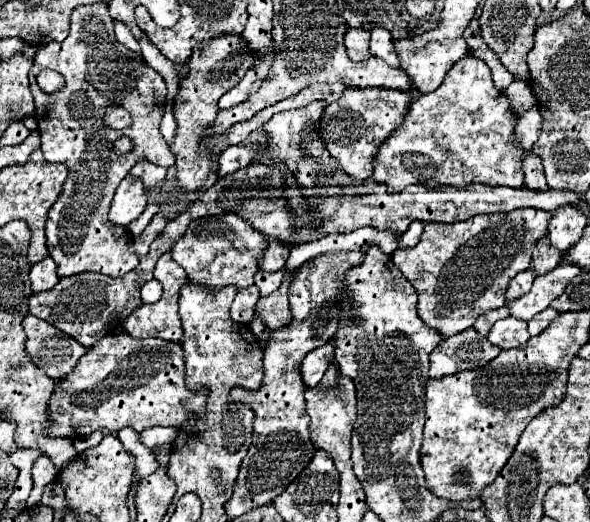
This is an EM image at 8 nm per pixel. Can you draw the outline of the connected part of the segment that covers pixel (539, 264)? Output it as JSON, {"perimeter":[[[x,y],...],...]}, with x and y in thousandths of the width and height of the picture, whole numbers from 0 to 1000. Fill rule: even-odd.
{"perimeter":[[[929,450],[919,454],[908,469],[905,469],[905,492],[902,492],[902,511],[908,527],[925,527],[929,519],[936,519],[946,508],[946,496],[953,492],[953,485],[936,473]]]}

